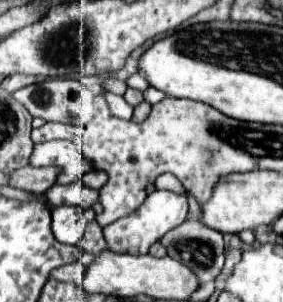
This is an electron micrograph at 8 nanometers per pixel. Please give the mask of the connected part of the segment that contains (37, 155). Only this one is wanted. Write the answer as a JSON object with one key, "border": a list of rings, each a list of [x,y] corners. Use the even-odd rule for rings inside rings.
{"border":[[[46,141],[40,145],[34,145],[34,151],[30,155],[30,165],[32,167],[60,167],[64,174],[70,175],[72,180],[80,180],[83,176],[84,153],[74,145],[72,141]]]}

